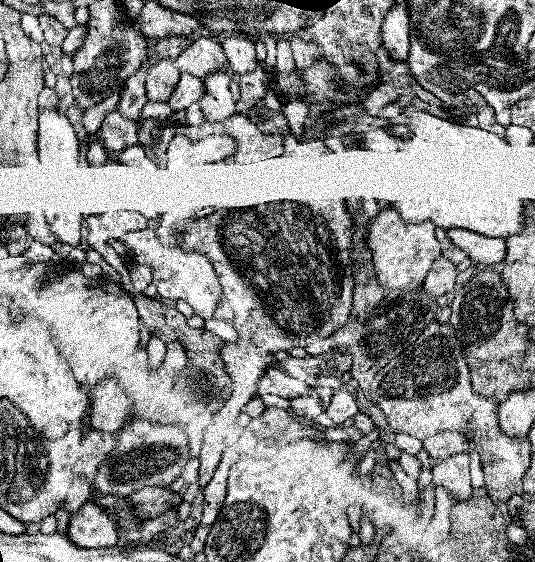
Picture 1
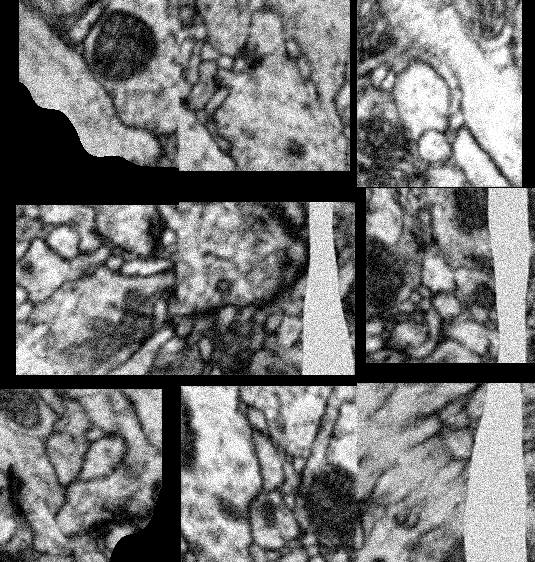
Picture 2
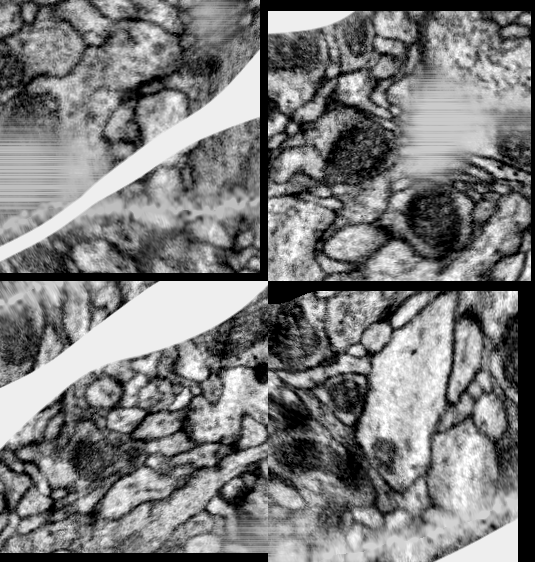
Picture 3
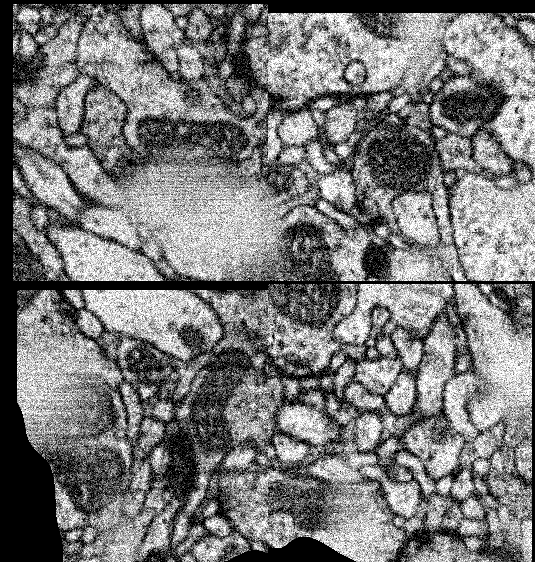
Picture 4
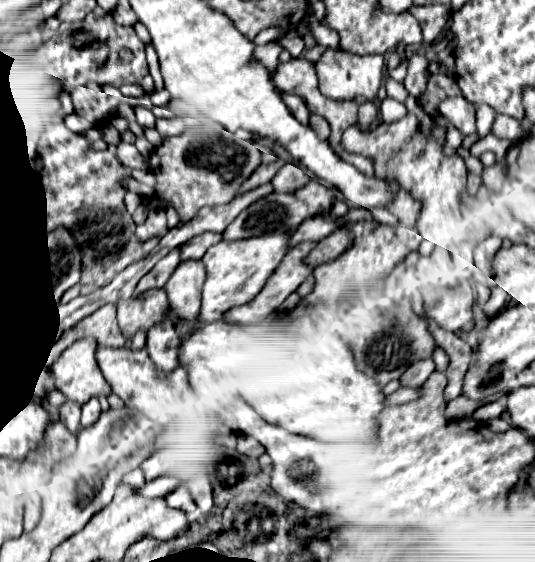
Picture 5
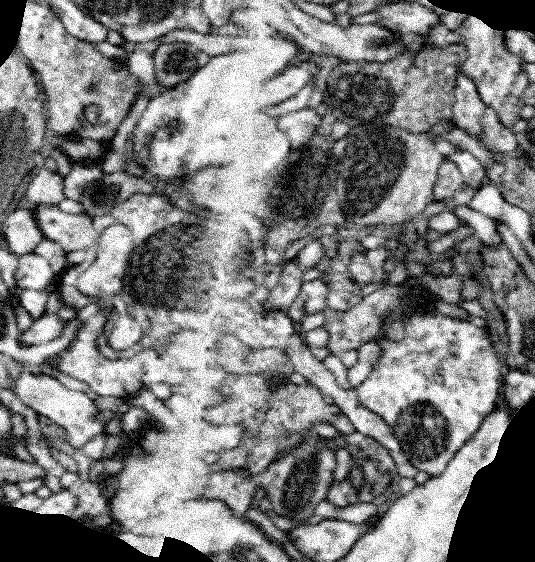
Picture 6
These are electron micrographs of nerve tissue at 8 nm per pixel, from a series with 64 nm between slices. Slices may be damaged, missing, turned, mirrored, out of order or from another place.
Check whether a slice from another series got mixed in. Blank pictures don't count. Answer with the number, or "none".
5

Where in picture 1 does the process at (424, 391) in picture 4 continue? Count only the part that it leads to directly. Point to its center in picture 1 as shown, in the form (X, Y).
(95, 157)

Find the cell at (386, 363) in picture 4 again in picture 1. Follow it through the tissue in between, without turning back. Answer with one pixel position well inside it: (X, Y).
(147, 131)

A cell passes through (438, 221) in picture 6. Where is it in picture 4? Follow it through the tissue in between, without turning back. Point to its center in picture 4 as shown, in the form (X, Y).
(200, 29)

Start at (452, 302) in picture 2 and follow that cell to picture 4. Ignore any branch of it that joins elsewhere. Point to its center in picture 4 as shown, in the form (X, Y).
(315, 150)

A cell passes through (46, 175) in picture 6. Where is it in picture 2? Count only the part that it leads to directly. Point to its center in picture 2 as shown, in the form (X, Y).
(67, 240)

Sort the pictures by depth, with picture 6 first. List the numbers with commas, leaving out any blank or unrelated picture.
6, 1, 3, 4, 2

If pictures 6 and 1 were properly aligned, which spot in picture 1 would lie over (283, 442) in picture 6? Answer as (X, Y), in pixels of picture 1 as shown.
(162, 427)

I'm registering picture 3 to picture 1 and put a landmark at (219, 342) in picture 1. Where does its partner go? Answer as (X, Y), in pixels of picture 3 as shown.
(314, 125)

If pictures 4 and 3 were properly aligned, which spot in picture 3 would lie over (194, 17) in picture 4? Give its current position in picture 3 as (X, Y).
(188, 176)

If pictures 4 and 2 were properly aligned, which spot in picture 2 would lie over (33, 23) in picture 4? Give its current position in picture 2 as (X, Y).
(95, 554)

